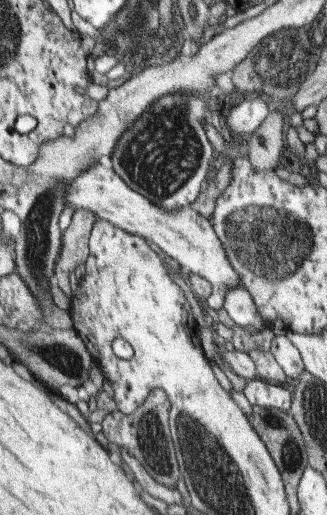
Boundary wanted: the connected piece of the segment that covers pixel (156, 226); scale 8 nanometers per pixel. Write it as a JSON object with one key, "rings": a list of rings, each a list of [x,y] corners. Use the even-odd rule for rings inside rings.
{"rings":[[[96,163],[94,166],[87,168],[80,176],[74,178],[69,186],[69,191],[65,196],[67,206],[80,210],[85,208],[91,210],[96,218],[108,221],[110,224],[125,230],[128,234],[133,234],[150,241],[172,257],[174,262],[178,263],[186,274],[194,273],[195,275],[205,278],[212,285],[211,295],[206,299],[206,304],[217,311],[223,307],[224,295],[226,291],[239,284],[239,274],[232,268],[230,261],[227,259],[226,251],[222,242],[218,239],[213,224],[192,207],[175,208],[175,210],[165,210],[144,198],[138,191],[132,190],[115,172],[113,168],[105,168]]]}

